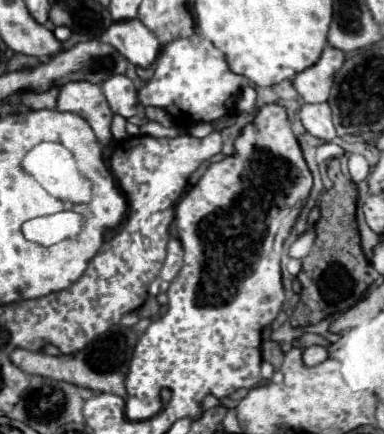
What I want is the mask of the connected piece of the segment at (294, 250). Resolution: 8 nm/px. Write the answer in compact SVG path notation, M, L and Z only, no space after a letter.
M314 229L306 231L300 239L296 239L296 241L292 243L292 247L290 247L290 257L304 259L304 257L310 253L310 249L312 249L314 241L316 241L316 231L314 231Z

